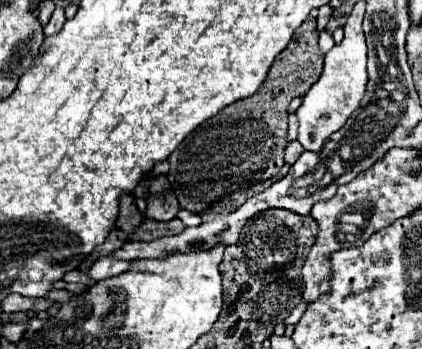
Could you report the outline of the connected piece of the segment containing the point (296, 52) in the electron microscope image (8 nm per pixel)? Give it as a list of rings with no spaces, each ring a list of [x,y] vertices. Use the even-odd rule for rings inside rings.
[[[310,19],[312,21],[304,21],[294,31],[292,41],[274,59],[266,81],[252,97],[230,103],[218,115],[198,125],[168,157],[168,181],[182,209],[200,213],[218,197],[270,179],[280,171],[288,143],[288,103],[294,97],[306,95],[322,73],[324,55],[318,49],[316,19]],[[220,139],[224,139],[226,145],[220,145]]]

